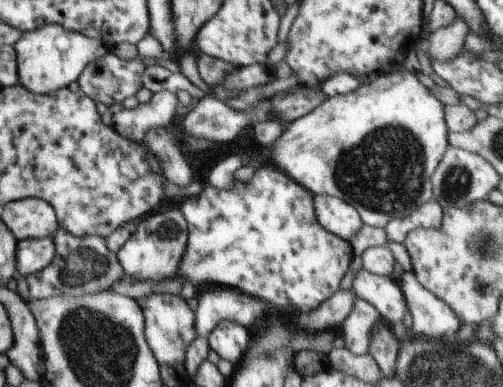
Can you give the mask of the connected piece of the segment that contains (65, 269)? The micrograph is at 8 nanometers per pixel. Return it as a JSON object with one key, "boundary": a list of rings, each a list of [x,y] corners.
{"boundary":[[[61,228],[53,236],[56,253],[51,264],[41,272],[27,277],[30,296],[33,299],[46,299],[55,295],[97,294],[107,291],[124,274],[119,259],[106,245],[106,239],[101,237],[74,237]]]}

